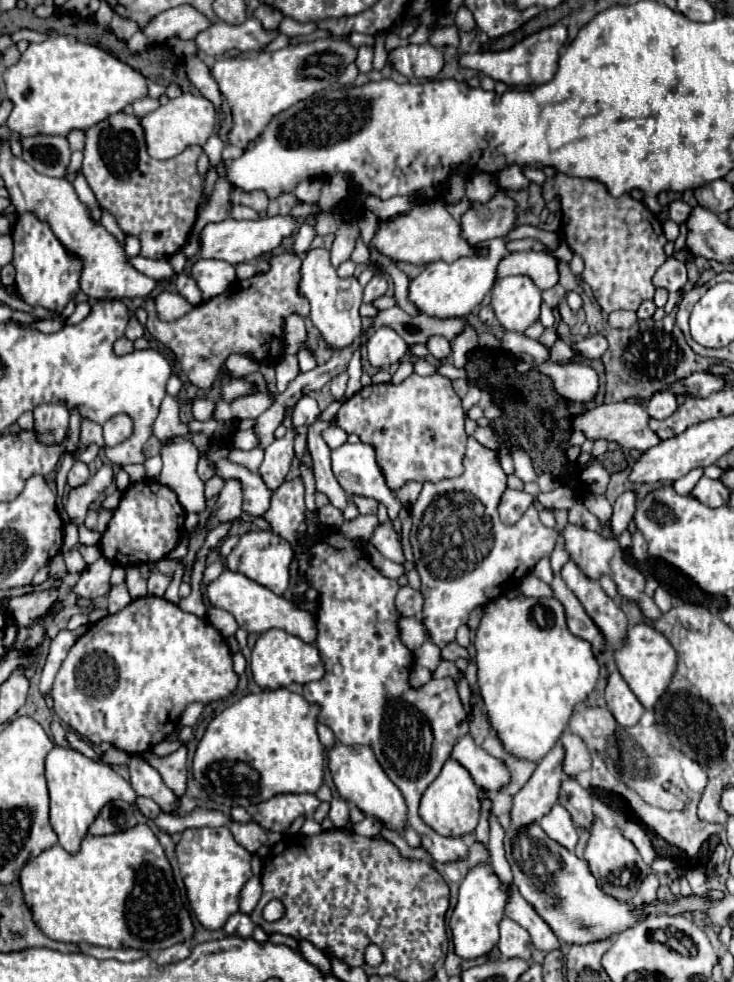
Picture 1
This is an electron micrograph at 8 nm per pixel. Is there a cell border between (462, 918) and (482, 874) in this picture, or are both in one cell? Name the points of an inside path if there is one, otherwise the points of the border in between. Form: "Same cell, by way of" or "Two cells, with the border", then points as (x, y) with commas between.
Same cell, by way of (463, 900)

